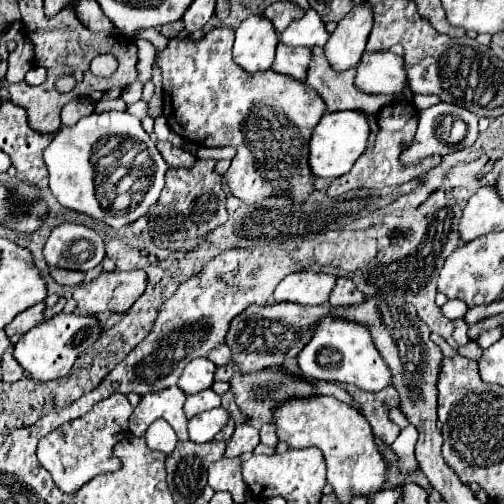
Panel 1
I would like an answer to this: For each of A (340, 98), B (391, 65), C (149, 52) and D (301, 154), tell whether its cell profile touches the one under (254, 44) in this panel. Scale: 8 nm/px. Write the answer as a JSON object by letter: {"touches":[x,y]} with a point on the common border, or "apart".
{"A":"apart","B":"apart","C":"apart","D":{"touches":[239,64]}}

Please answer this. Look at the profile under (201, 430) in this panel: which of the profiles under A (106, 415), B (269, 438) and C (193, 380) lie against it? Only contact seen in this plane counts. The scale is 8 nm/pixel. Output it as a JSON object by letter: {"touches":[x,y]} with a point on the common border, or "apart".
{"A":"apart","B":"apart","C":"apart"}

